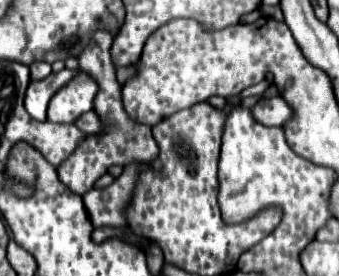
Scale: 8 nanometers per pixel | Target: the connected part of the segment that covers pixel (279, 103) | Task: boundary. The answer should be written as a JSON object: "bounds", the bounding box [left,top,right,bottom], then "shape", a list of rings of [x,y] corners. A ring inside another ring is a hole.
{"bounds":[252,95,294,127],"shape":[[[280,95],[266,97],[266,99],[258,101],[252,109],[254,109],[252,111],[254,119],[268,127],[282,127],[286,121],[290,121],[294,117],[292,107]]]}

